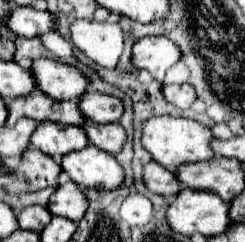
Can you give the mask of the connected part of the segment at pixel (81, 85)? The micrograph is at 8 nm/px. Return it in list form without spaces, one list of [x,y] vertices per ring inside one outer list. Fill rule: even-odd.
[[[35,59],[31,73],[37,81],[37,87],[45,95],[51,95],[51,99],[59,101],[79,99],[79,95],[87,93],[87,85],[91,83],[77,67],[53,59]]]

